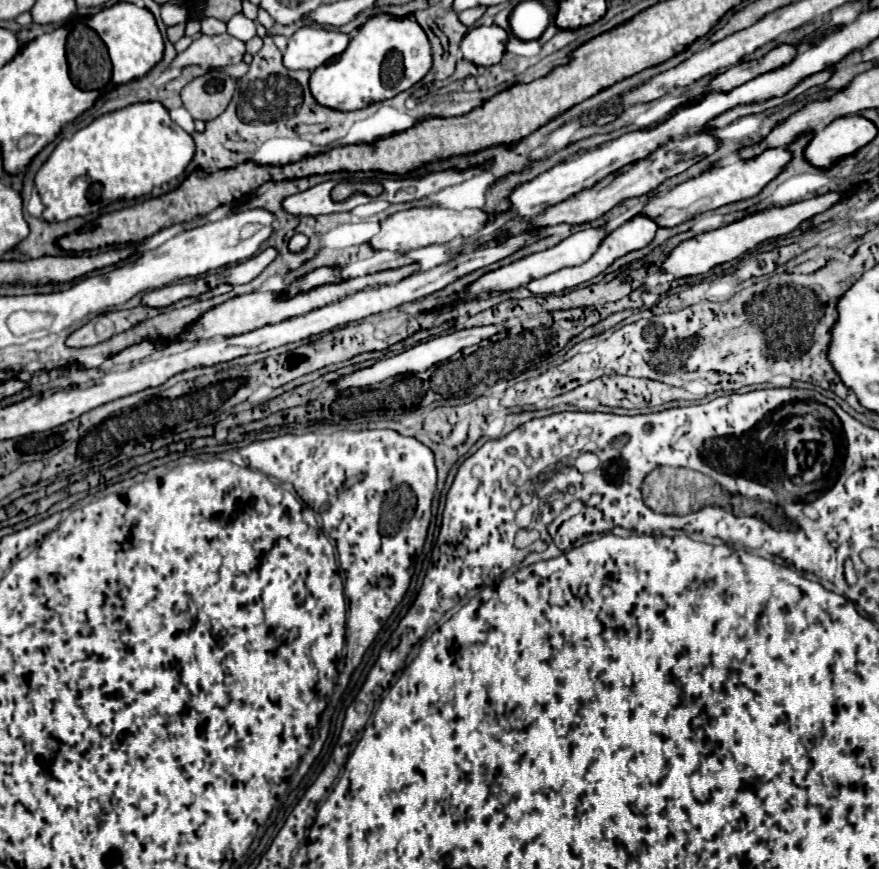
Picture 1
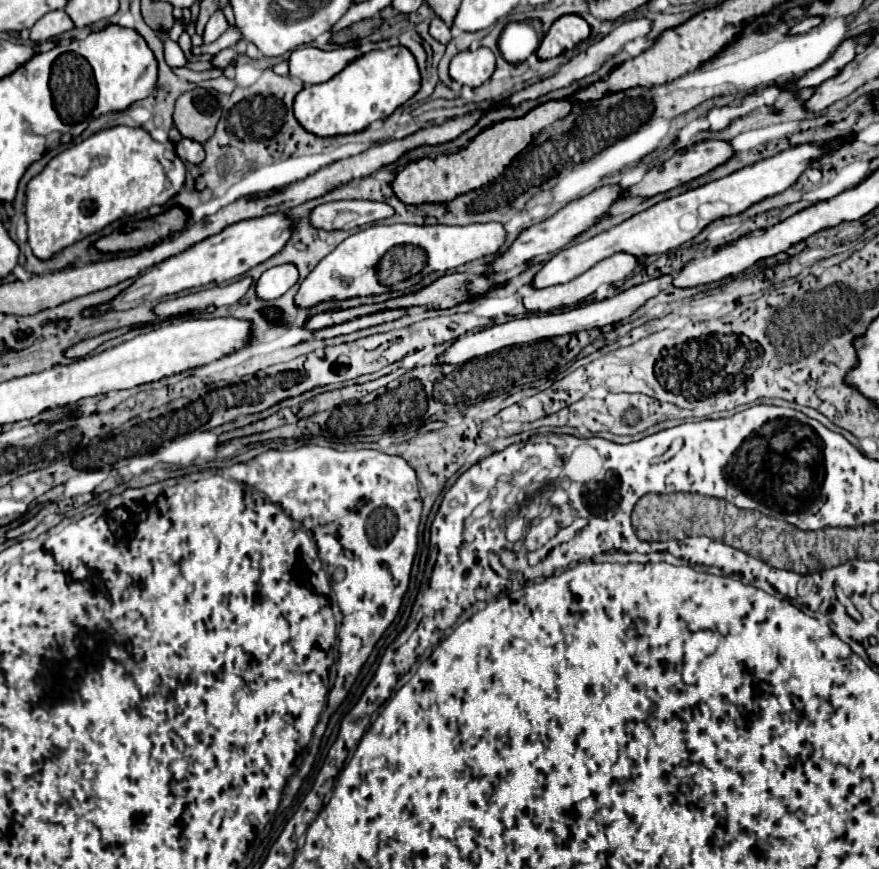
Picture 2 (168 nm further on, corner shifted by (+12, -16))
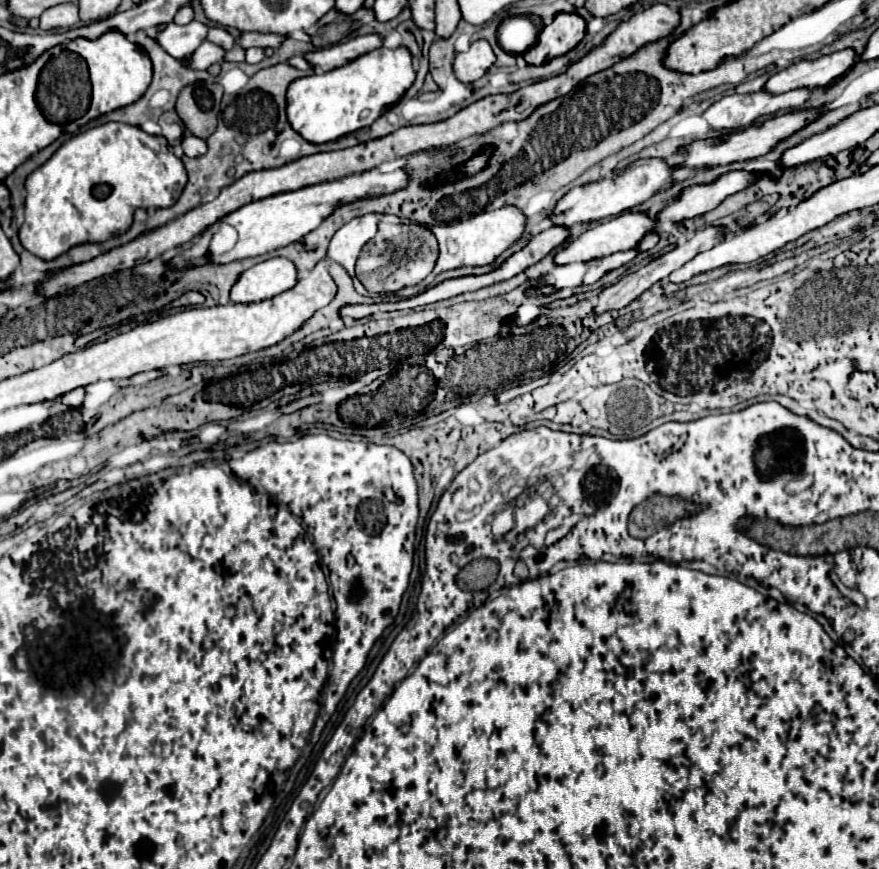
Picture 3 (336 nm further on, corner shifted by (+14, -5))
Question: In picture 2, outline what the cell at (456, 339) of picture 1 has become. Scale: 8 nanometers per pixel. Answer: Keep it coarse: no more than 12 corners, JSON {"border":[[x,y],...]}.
{"border":[[662,276],[602,302],[468,332],[434,364],[464,364],[506,346],[628,318]]}

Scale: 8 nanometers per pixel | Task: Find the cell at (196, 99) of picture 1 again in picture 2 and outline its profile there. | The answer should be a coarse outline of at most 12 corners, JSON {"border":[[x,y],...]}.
{"border":[[194,88],[176,100],[174,126],[204,144],[222,114],[222,96]]}

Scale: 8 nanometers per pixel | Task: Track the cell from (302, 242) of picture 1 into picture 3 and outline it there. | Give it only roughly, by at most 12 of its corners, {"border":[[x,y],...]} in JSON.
{"border":[[272,257],[230,289],[232,303],[258,303],[292,289],[298,269]]}

